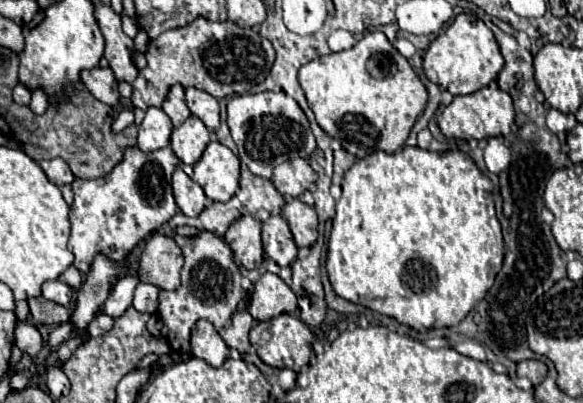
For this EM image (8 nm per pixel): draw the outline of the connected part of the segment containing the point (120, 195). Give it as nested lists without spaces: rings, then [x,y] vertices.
[[[129,146],[123,152],[123,160],[107,176],[97,180],[73,180],[75,202],[69,212],[69,250],[75,254],[73,266],[79,272],[87,274],[97,254],[105,254],[111,260],[125,260],[145,236],[161,230],[161,226],[177,214],[171,192],[171,174],[177,166],[179,158],[169,146],[149,154]]]

